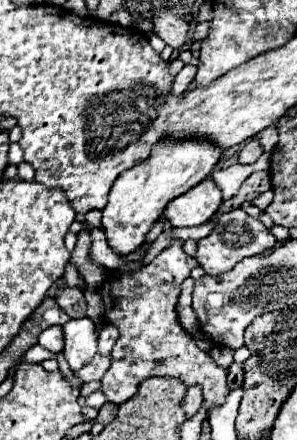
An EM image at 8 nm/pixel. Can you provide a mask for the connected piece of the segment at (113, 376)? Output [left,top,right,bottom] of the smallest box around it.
[98,239,228,409]

